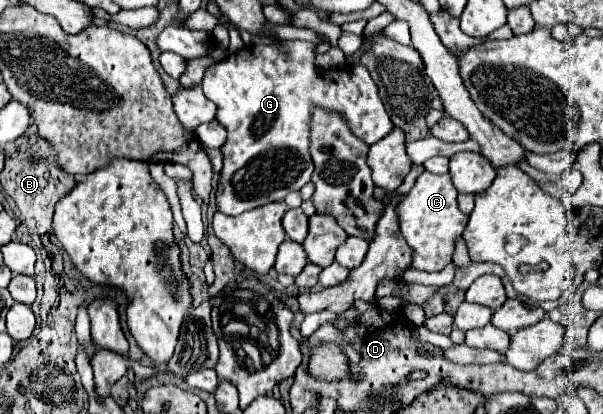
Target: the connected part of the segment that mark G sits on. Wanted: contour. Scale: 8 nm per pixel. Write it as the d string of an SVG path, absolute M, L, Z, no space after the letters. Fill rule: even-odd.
M289 40L285 42L283 48L275 44L255 44L243 48L235 54L229 54L217 66L207 68L203 78L203 92L209 100L217 104L215 118L219 118L219 124L223 124L227 130L227 142L221 148L223 170L215 196L219 212L227 216L237 216L245 210L253 210L263 204L285 200L289 192L301 190L301 186L311 180L313 162L309 156L309 116L313 104L341 112L347 118L353 134L359 136L369 146L393 130L391 118L379 98L377 84L371 80L363 64L351 64L339 72L319 70L315 68L313 58L315 58L315 44Z

